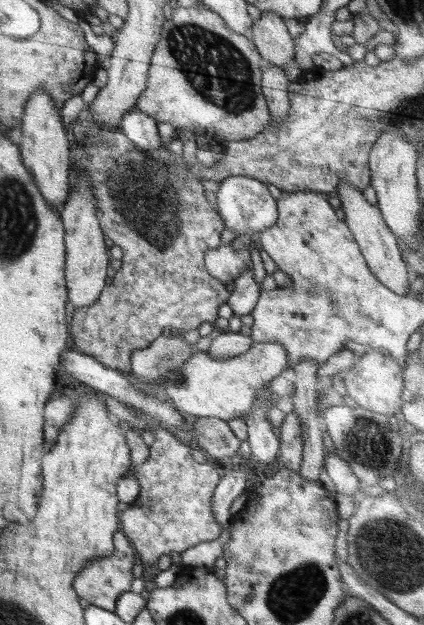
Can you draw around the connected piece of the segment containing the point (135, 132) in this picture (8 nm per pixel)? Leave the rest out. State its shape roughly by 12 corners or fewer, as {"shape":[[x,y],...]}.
{"shape":[[134,107],[121,131],[139,151],[152,152],[161,142],[157,122]]}

